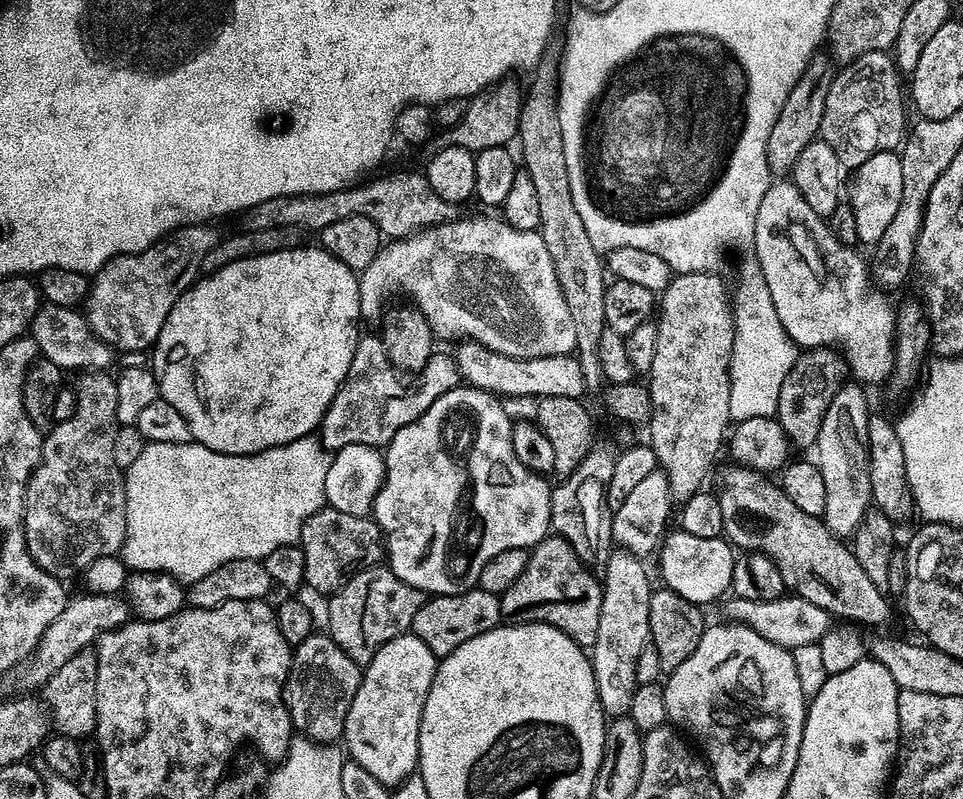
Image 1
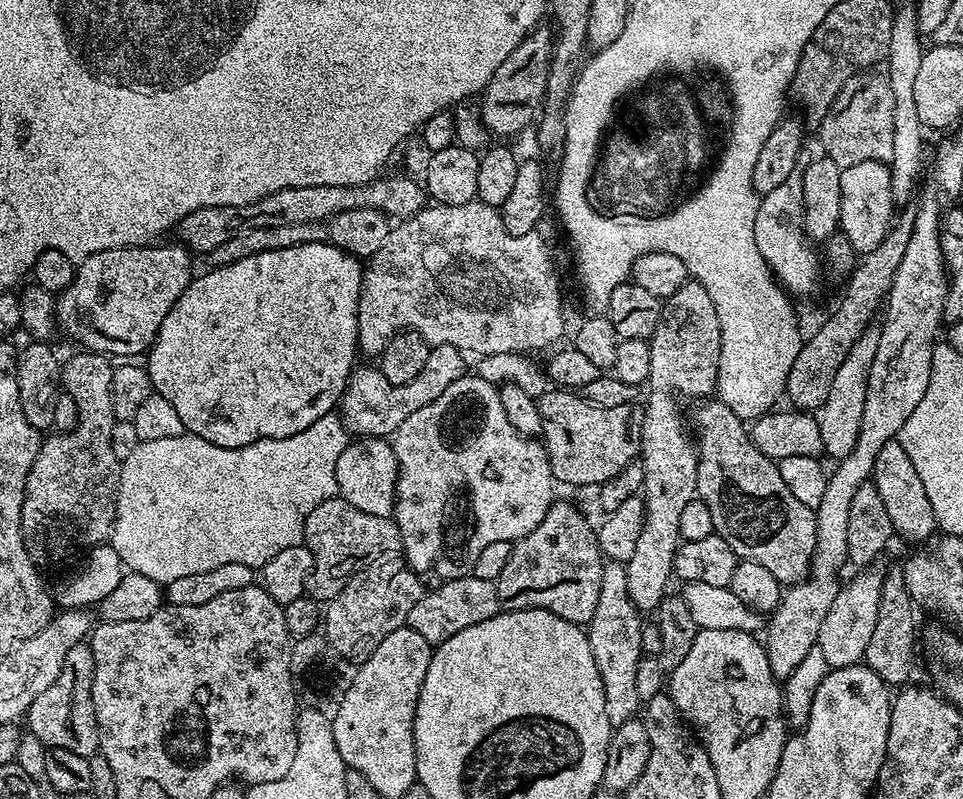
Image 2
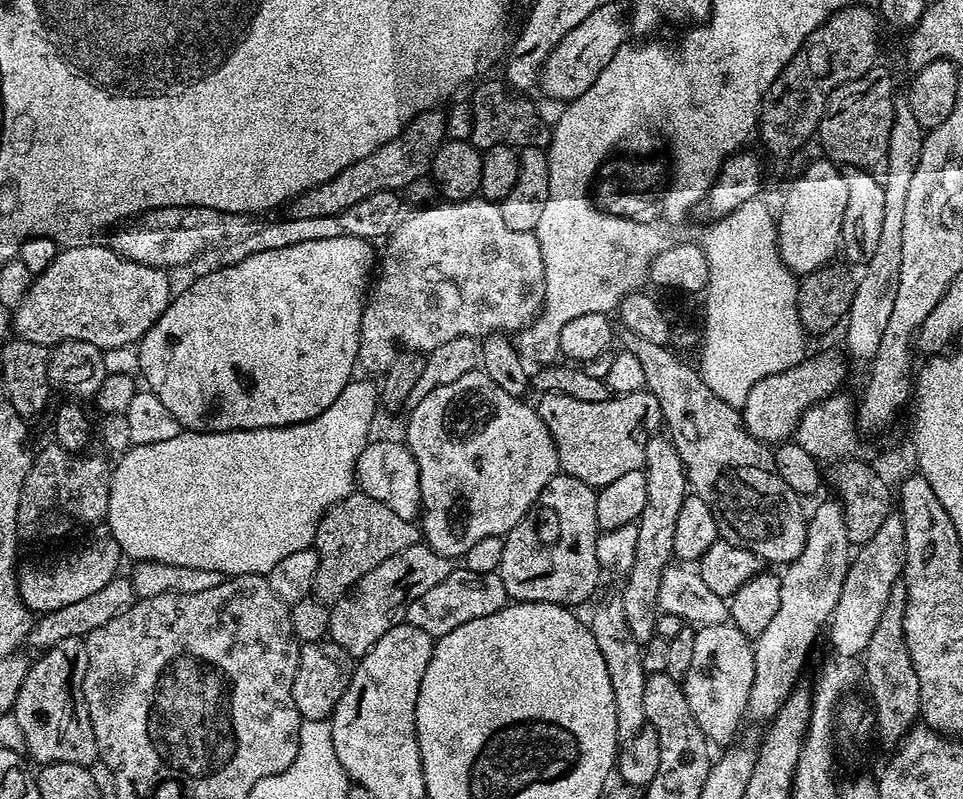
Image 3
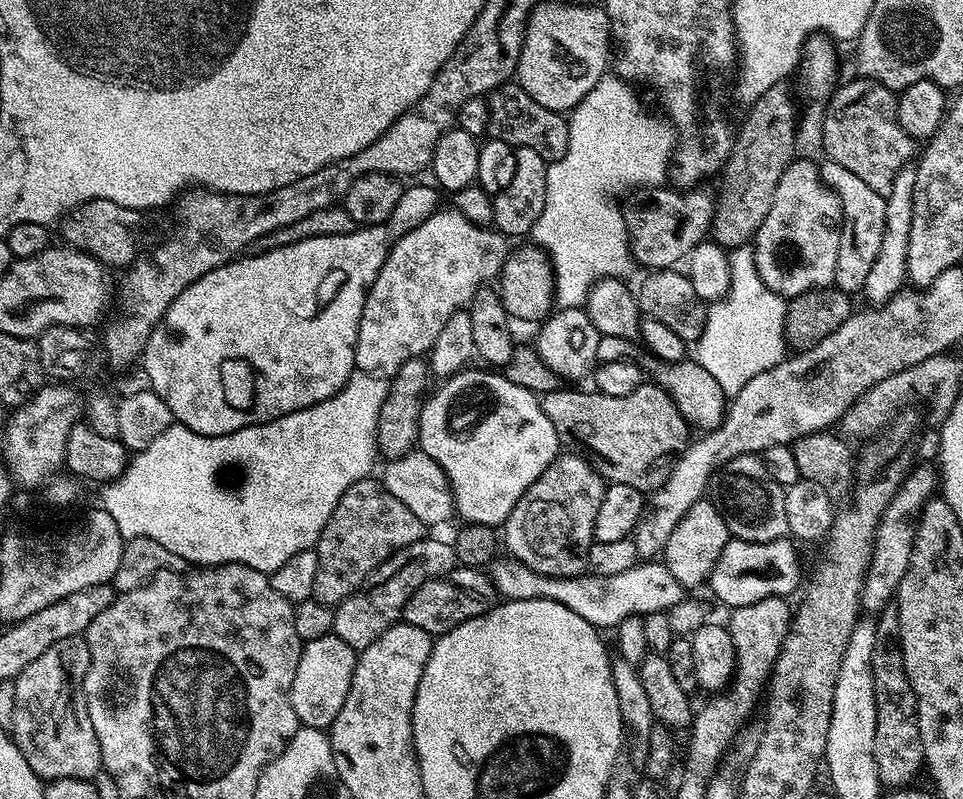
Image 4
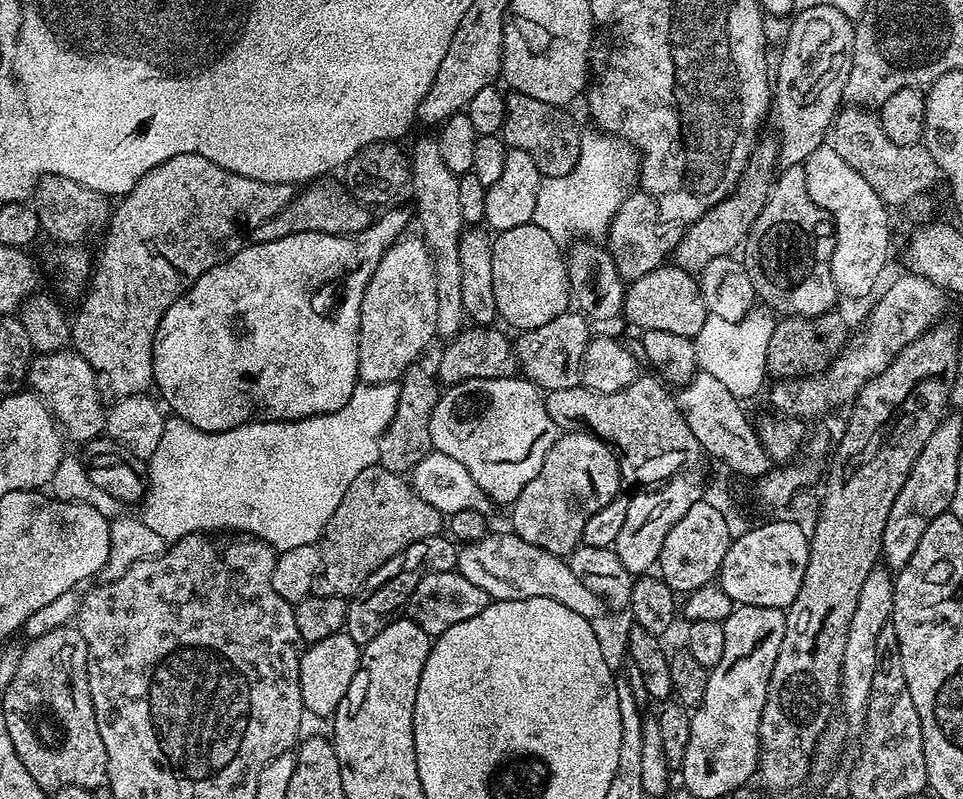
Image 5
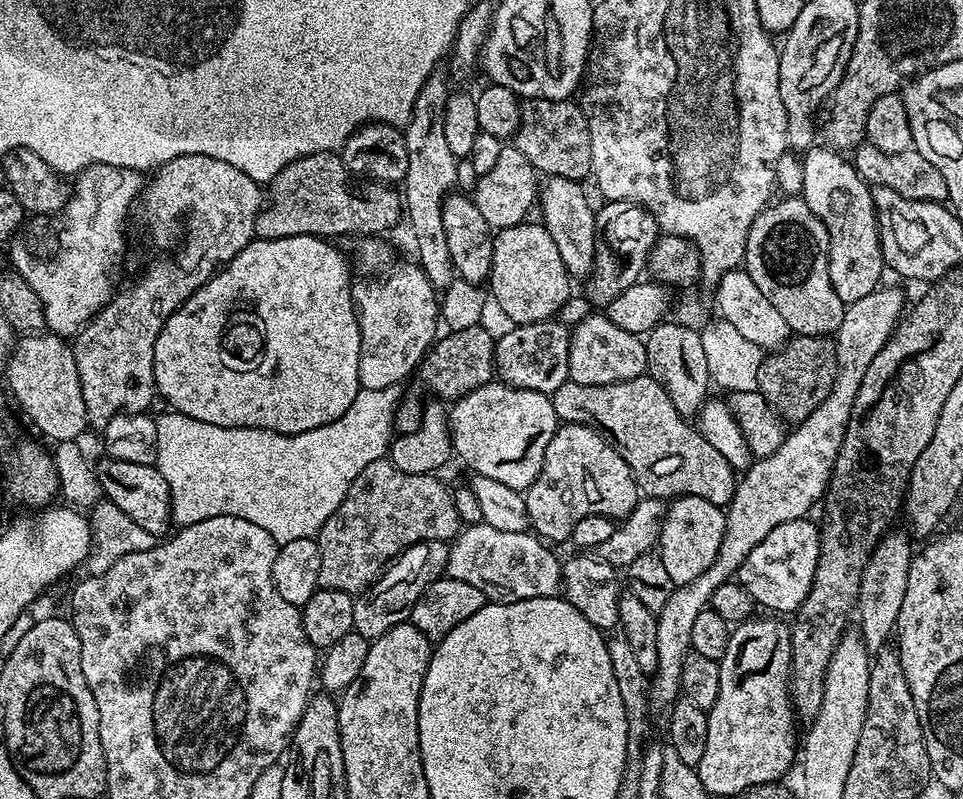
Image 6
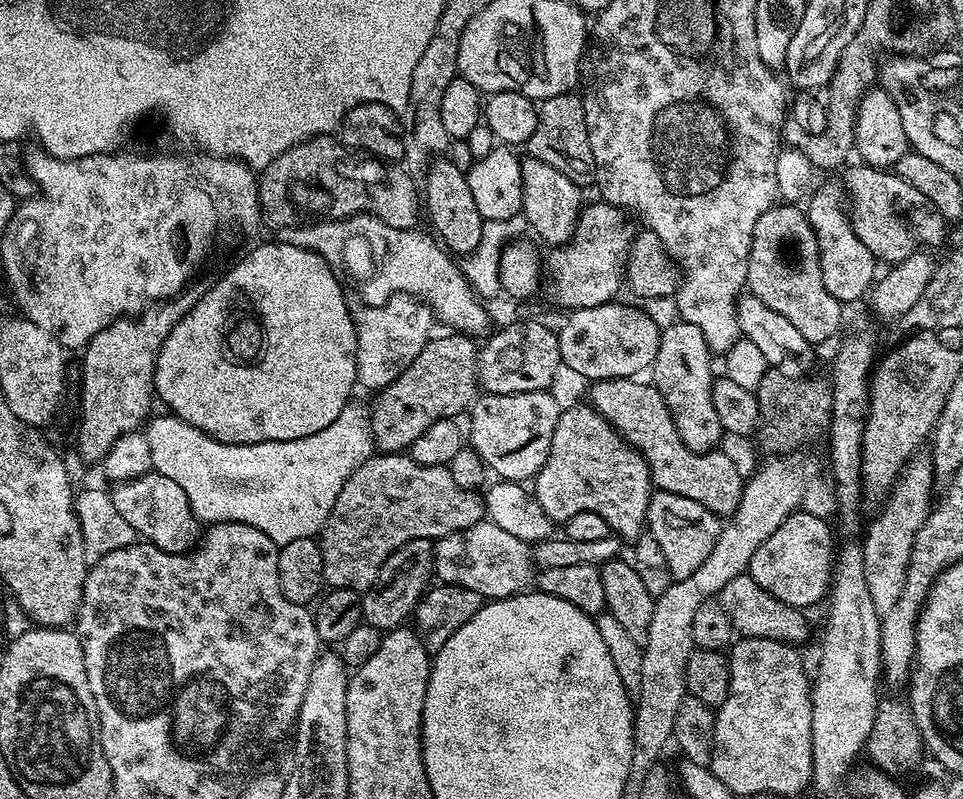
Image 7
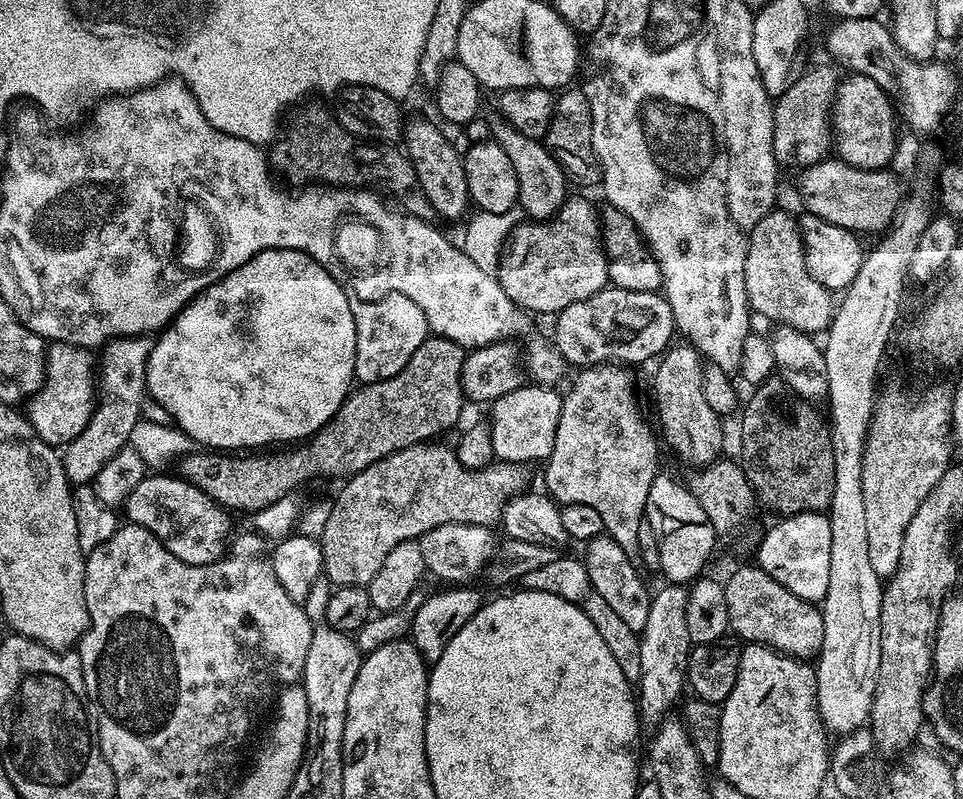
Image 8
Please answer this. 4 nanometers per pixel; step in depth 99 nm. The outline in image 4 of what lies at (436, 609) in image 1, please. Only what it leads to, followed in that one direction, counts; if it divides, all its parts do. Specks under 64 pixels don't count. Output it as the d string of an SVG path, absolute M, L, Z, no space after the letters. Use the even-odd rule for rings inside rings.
M457 566L452 572L418 586L406 602L402 620L410 626L418 626L418 630L426 630L435 638L470 618L478 618L478 614L486 614L497 603L498 593L487 571Z

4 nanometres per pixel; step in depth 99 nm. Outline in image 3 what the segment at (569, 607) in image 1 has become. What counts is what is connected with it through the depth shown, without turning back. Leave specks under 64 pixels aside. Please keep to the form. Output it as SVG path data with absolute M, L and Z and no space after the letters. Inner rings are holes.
M557 474L552 477L532 509L503 537L502 562L498 571L509 598L516 602L577 606L586 603L595 594L602 577L596 553L596 494L597 489L586 482L578 482L578 478L573 476Z

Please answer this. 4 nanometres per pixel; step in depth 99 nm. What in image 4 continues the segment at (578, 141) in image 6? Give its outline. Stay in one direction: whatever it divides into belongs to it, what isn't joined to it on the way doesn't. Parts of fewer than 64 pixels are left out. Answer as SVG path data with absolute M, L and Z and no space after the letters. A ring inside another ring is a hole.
M509 82L498 86L488 93L488 130L487 135L494 140L501 140L513 148L538 150L542 158L549 162L562 158L568 145L568 121L554 110L548 110L539 102L534 102L526 90L518 83Z

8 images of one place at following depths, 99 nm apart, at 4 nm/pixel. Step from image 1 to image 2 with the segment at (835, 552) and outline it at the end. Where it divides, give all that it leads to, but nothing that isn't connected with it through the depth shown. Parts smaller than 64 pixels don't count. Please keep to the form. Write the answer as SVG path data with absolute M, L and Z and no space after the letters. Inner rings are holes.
M708 398L697 404L700 405L697 406L696 413L690 416L698 453L696 494L699 500L706 502L706 506L710 506L710 514L714 518L713 533L723 538L740 560L766 566L766 570L770 570L770 574L778 578L781 586L800 583L808 575L816 549L815 511L802 506L802 502L798 502L798 498L790 494L790 489L777 468L777 461L771 460L754 446L745 421L740 420L728 404L723 404L718 398Z

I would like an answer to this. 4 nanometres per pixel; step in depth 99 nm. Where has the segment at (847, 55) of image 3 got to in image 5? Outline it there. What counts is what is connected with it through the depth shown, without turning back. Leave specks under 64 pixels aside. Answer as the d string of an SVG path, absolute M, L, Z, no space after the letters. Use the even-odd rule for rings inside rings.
M756 162L749 163L748 167L744 169L744 179L737 184L732 195L726 197L722 202L715 204L701 220L695 221L695 223L681 235L678 243L674 245L674 264L688 273L699 274L704 271L704 267L714 258L735 253L737 251L735 248L738 247L743 240L745 243L745 241L751 237L752 227L766 206L769 191L770 180L768 184L767 170L759 168Z

